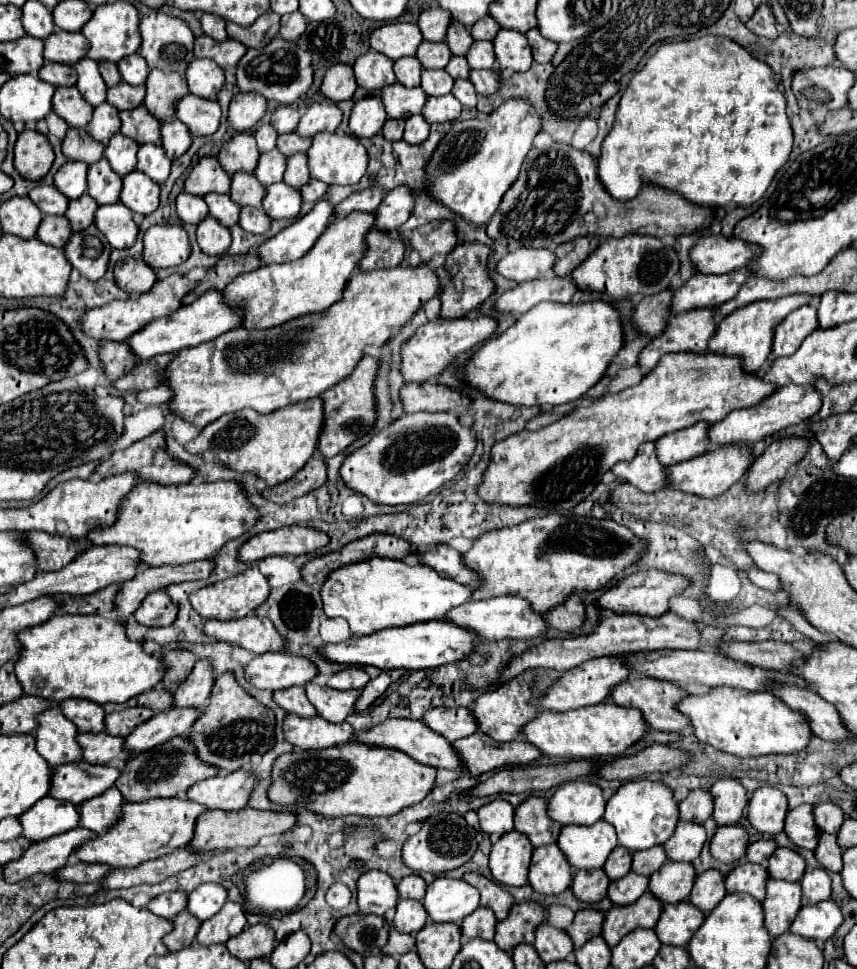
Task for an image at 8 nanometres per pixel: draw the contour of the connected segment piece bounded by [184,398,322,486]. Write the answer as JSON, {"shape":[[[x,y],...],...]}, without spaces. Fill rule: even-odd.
{"shape":[[[310,398],[274,410],[270,414],[254,414],[254,410],[238,410],[234,414],[224,414],[210,426],[206,426],[192,442],[184,448],[190,454],[204,456],[212,452],[224,466],[236,472],[252,472],[268,486],[276,486],[292,478],[316,450],[318,426],[322,426],[322,402]]]}

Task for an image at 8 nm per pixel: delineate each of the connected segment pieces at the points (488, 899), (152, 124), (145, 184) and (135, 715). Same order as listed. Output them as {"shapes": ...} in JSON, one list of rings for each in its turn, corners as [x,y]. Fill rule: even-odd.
{"shapes":[[[[474,872],[464,874],[464,880],[480,890],[480,896],[482,896],[480,898],[480,906],[492,908],[498,920],[504,920],[508,916],[508,910],[512,908],[514,898],[498,882],[490,880],[490,878],[482,876],[482,874],[474,874]]],[[[138,106],[132,110],[120,112],[122,128],[120,132],[134,138],[140,144],[160,144],[160,122],[146,110],[146,106]]],[[[134,170],[124,176],[120,202],[138,214],[152,214],[160,204],[160,186],[144,172]]],[[[140,706],[138,708],[126,708],[126,710],[120,710],[120,712],[112,712],[104,720],[106,734],[126,738],[138,724],[146,722],[152,716],[154,716],[154,712],[150,712],[148,708],[140,708]]]]}

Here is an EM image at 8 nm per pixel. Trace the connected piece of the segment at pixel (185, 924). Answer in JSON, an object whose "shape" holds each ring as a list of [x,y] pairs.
{"shape":[[[184,910],[176,916],[174,930],[170,934],[166,934],[164,944],[168,946],[170,952],[182,950],[182,948],[186,948],[194,942],[196,934],[198,934],[198,928],[200,928],[200,920],[196,916],[192,916],[188,910]]]}

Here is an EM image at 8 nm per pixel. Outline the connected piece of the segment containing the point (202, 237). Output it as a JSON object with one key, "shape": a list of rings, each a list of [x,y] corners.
{"shape":[[[206,216],[196,230],[196,238],[198,244],[202,248],[202,252],[210,254],[210,256],[222,256],[232,242],[230,230],[226,226],[222,226],[214,216]]]}

